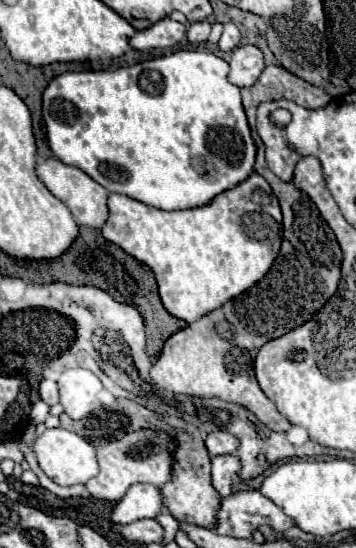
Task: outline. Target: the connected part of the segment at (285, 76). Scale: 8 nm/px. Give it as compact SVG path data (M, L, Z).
M266 66L254 86L242 88L242 104L246 110L254 140L258 140L256 128L254 128L258 104L268 100L278 100L278 98L292 100L302 108L324 108L332 100L322 88L308 84L306 80L290 74L282 66Z

